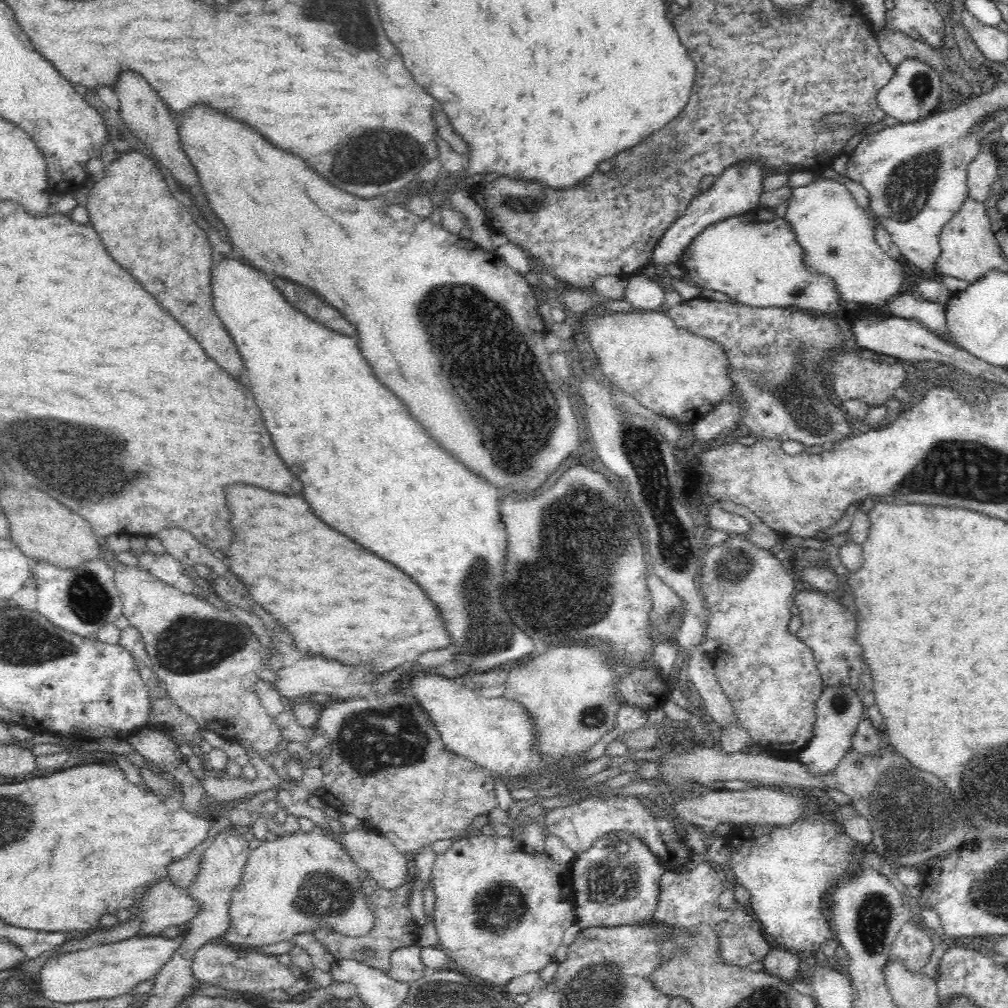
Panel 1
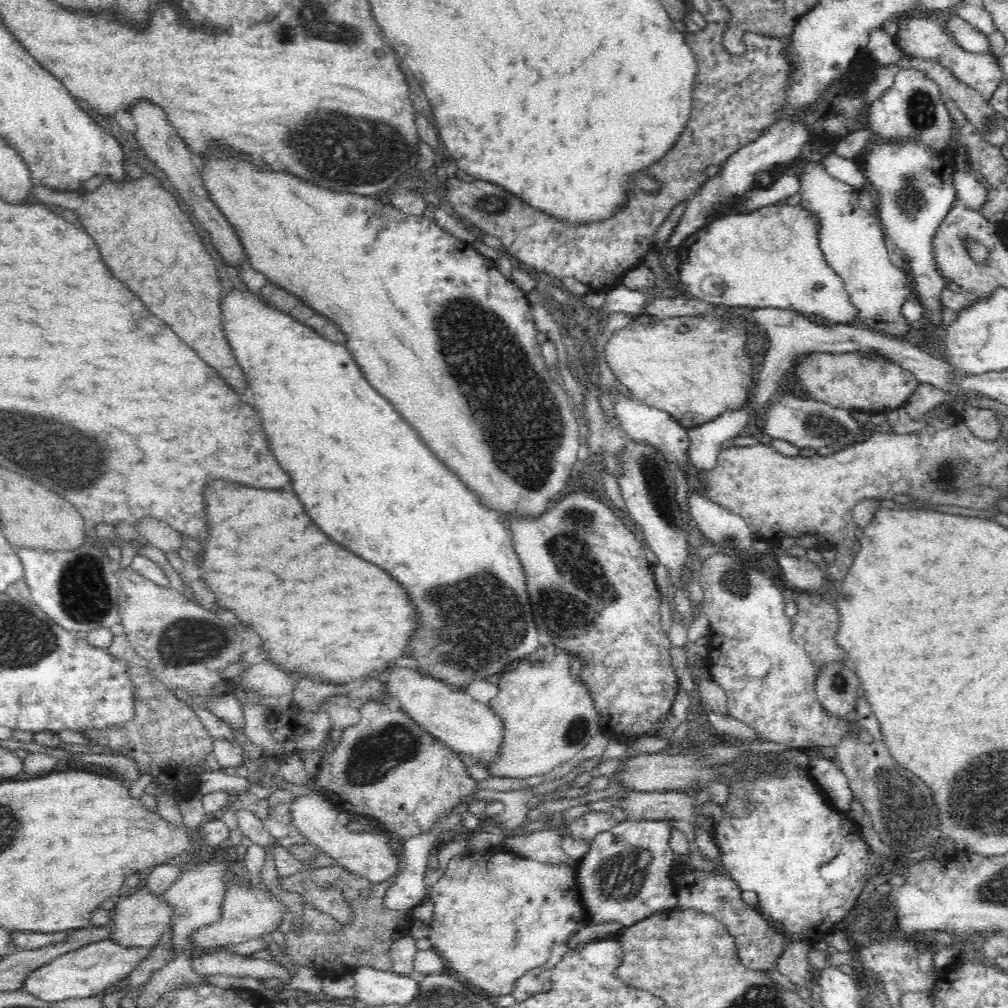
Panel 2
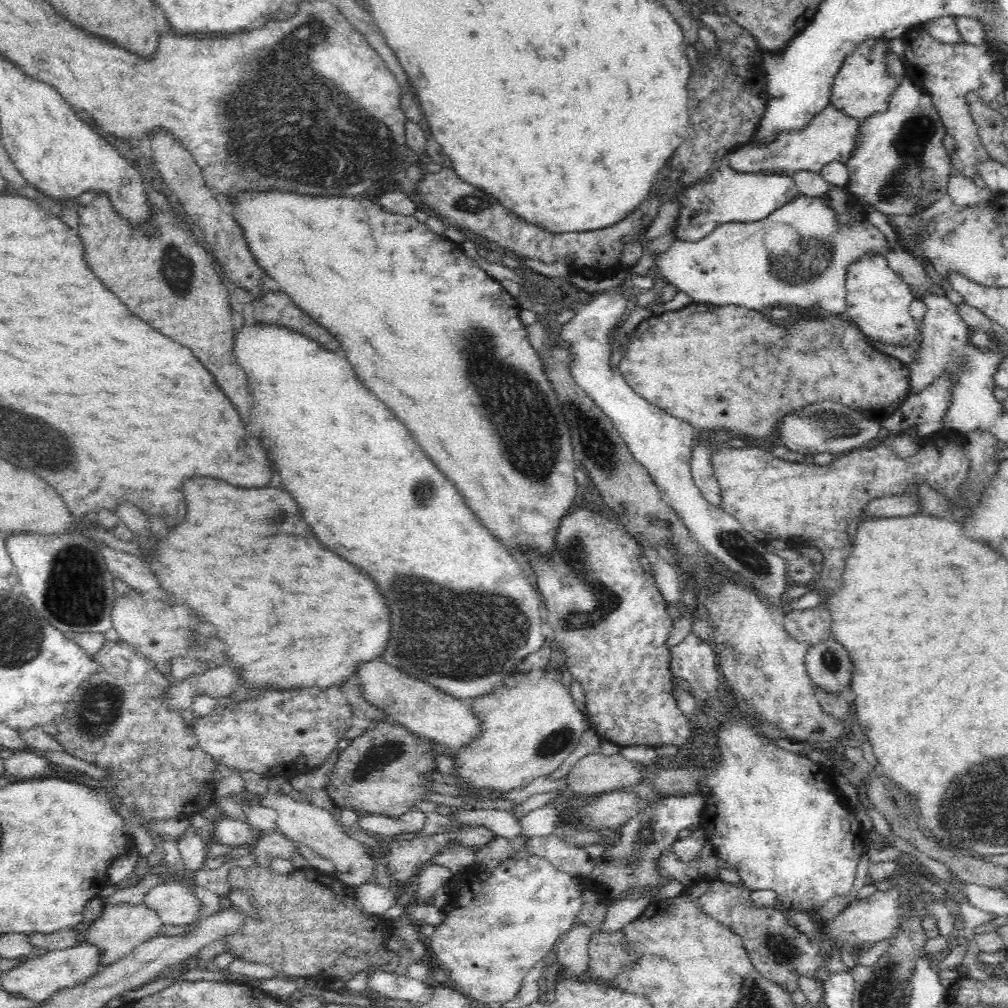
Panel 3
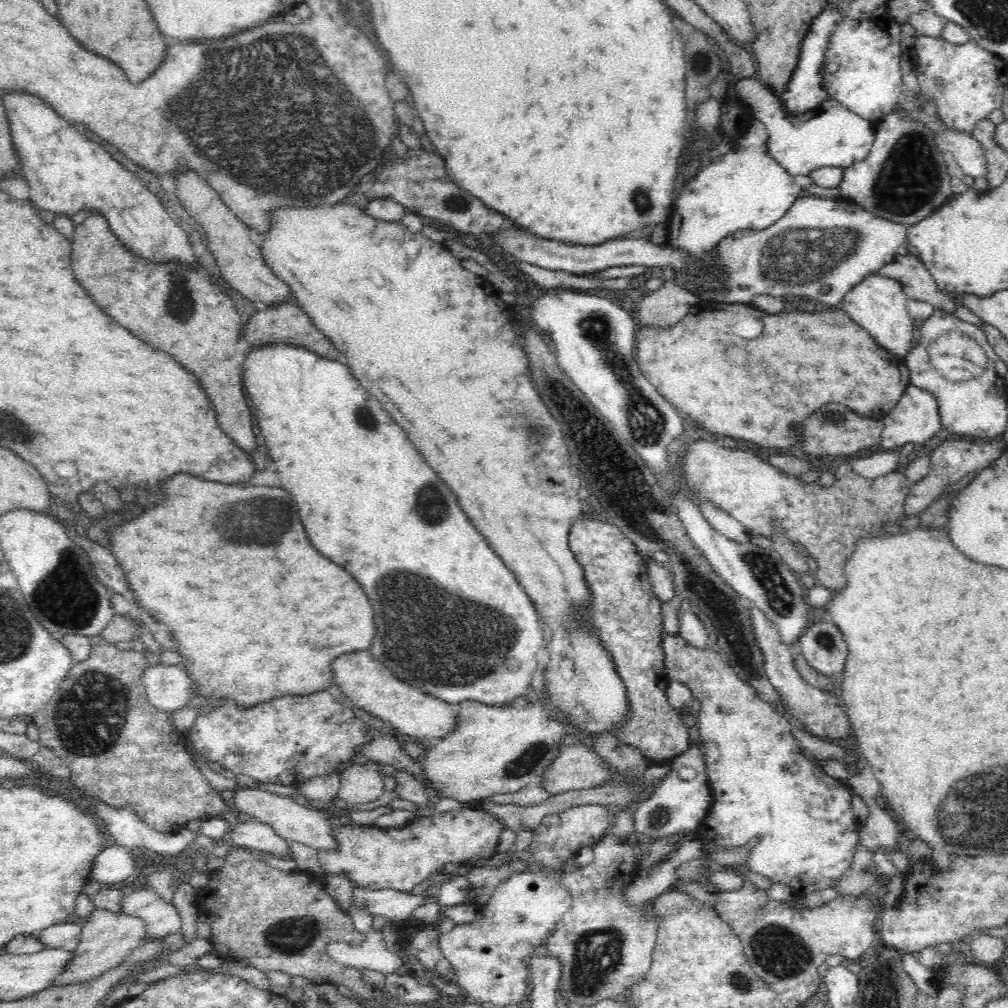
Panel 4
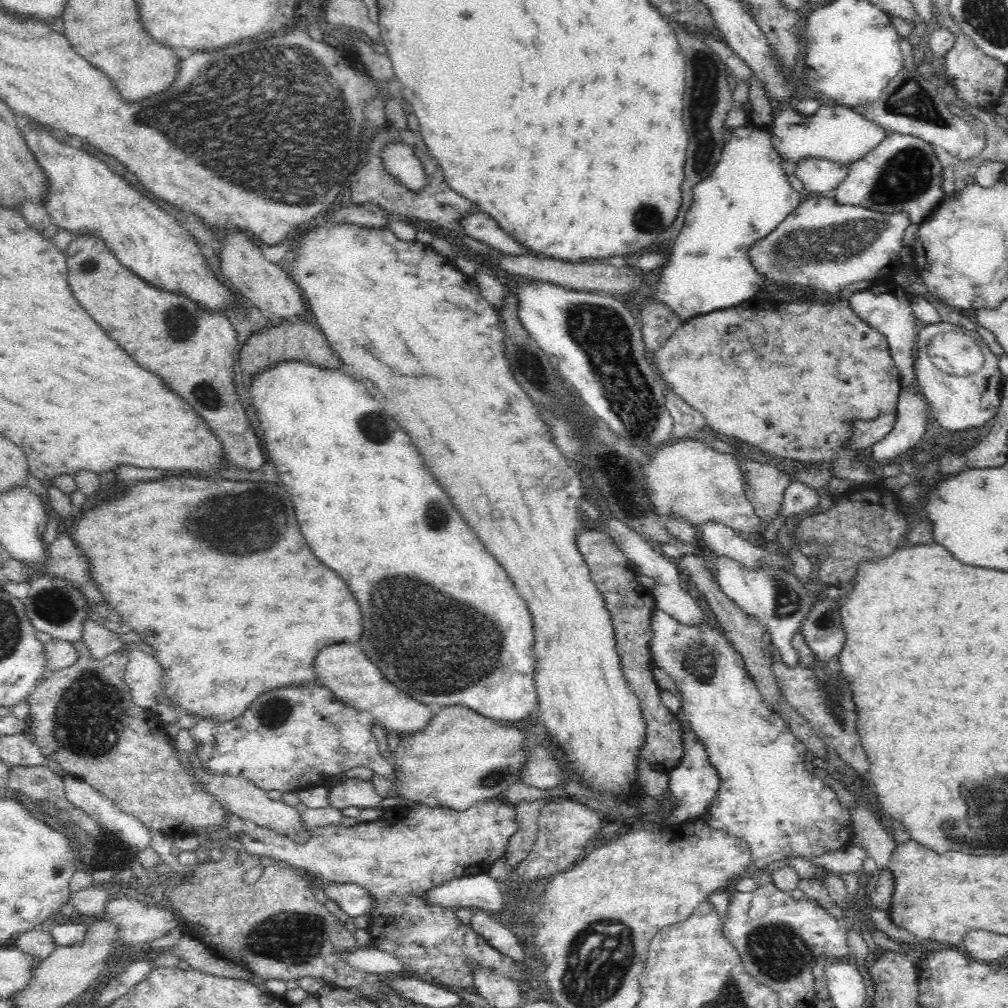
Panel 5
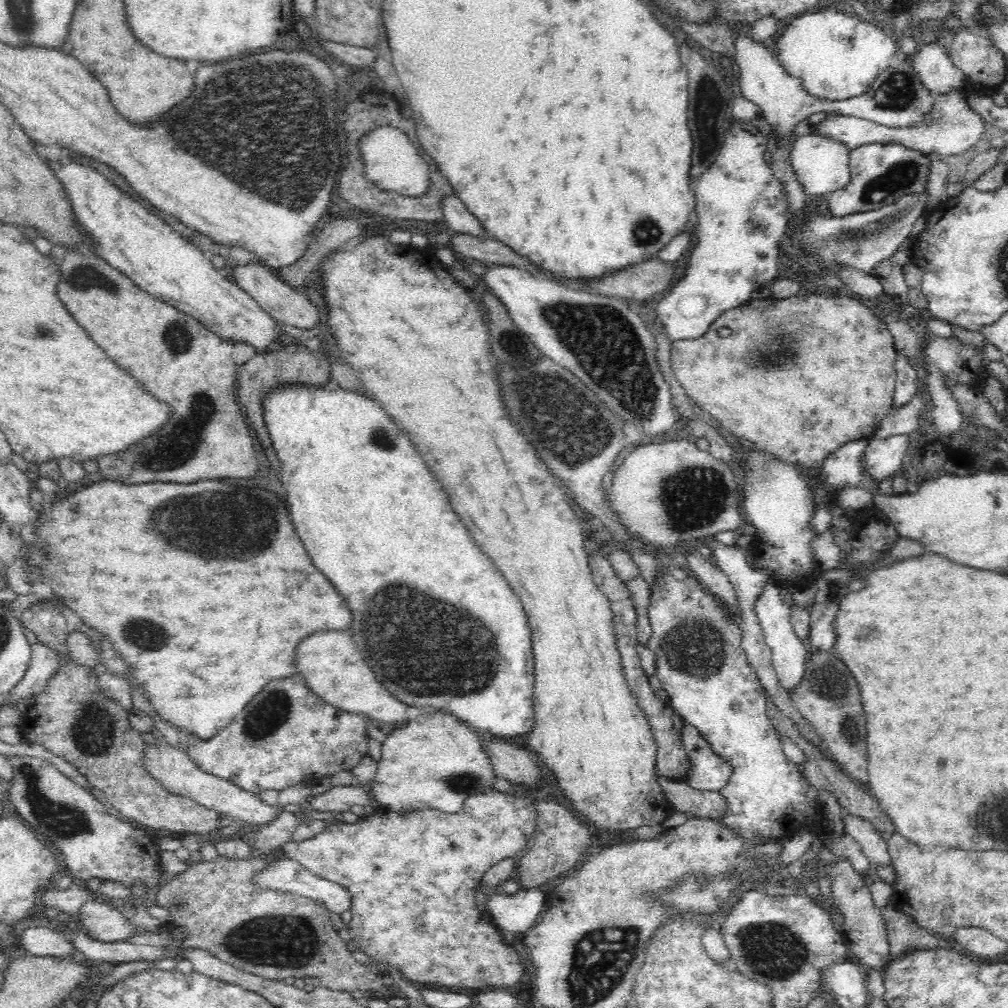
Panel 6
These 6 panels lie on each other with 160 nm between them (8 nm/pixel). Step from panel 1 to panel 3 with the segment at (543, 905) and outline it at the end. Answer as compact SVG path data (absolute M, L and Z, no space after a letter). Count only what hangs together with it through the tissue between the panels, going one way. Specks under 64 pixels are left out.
M530 855L528 858L518 860L503 860L494 870L492 870L486 882L483 882L480 876L478 876L475 863L467 866L461 873L455 874L452 880L446 885L447 892L450 895L448 904L442 907L442 913L446 916L444 920L442 920L442 923L435 927L434 934L430 937L429 947L429 949L434 952L435 958L440 960L441 964L444 964L446 969L449 970L449 983L472 1001L490 1004L490 1002L505 1003L512 1000L519 993L523 980L528 976L530 969L534 969L534 966L541 961L552 959L552 954L561 938L579 922L579 915L583 908L581 893L578 889L579 882L580 878L578 876L571 875L568 872L558 869L549 860L536 855Z

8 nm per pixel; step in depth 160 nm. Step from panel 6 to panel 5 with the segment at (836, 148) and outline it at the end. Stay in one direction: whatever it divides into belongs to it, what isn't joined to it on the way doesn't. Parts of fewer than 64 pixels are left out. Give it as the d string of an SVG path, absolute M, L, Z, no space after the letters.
M806 158L796 165L795 175L803 182L806 191L819 194L838 188L847 177L848 164L823 158Z

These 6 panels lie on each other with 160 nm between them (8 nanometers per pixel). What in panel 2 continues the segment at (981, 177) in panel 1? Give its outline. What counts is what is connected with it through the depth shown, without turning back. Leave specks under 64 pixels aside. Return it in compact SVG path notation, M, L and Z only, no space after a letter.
M974 169L957 170L953 176L957 203L979 212L979 208L988 200L988 190L974 176Z

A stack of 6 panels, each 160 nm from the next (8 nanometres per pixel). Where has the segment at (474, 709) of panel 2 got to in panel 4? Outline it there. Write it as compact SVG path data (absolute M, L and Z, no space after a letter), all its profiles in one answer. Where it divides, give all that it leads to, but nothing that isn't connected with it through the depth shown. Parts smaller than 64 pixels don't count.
M366 650L340 656L334 664L333 682L345 698L380 720L388 720L400 739L444 738L456 728L456 708L420 688L398 680L384 664L378 664Z

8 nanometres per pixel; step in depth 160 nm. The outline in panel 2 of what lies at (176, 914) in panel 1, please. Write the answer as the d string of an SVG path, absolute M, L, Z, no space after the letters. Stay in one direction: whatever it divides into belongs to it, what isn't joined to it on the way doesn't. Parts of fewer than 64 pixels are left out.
M146 887L134 891L126 891L116 899L116 906L112 911L110 926L114 939L121 946L129 948L150 948L160 944L160 936L172 926L173 909L162 895L153 894Z

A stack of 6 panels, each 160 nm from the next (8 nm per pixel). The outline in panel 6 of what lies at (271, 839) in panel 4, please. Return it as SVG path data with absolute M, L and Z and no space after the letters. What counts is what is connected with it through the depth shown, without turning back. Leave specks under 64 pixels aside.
M493 788L484 792L473 793L465 800L464 806L455 813L442 812L436 809L424 809L409 813L398 814L394 811L377 813L372 816L360 818L355 823L330 821L323 825L323 829L309 839L296 842L294 840L286 843L285 852L288 858L297 860L304 868L312 874L322 877L325 880L344 886L352 898L352 921L347 928L353 939L351 947L359 949L370 958L375 958L376 962L384 963L390 968L394 967L403 974L403 978L413 984L438 984L438 986L458 986L458 988L483 988L484 986L514 986L520 982L522 976L522 966L518 962L518 954L512 945L508 945L503 940L502 930L491 922L488 912L480 912L476 905L476 894L478 893L478 881L481 881L485 872L500 860L513 857L520 850L526 848L528 838L532 836L536 824L536 808L530 800L530 796L510 795L498 792Z

